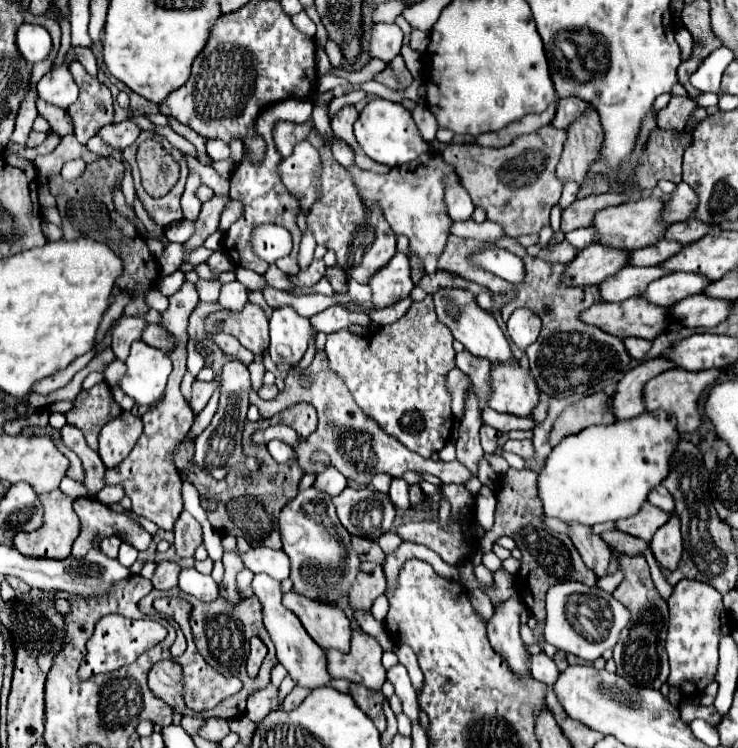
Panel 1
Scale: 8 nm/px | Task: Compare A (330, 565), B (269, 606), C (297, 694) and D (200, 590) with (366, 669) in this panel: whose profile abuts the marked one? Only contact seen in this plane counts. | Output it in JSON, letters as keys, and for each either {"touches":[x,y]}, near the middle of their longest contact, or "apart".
{"A":"apart","B":{"touches":[326,665]},"C":"apart","D":"apart"}

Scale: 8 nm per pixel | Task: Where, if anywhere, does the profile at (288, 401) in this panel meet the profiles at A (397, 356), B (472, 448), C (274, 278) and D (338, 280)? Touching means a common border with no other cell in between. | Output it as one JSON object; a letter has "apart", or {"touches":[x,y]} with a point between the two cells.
{"A":{"touches":[368,413]},"B":{"touches":[464,466]},"C":"apart","D":"apart"}

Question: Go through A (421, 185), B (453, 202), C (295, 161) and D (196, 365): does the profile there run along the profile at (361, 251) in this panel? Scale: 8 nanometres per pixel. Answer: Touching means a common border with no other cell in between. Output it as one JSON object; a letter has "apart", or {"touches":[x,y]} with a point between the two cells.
{"A":{"touches":[357,192]},"B":"apart","C":{"touches":[319,181]},"D":"apart"}

